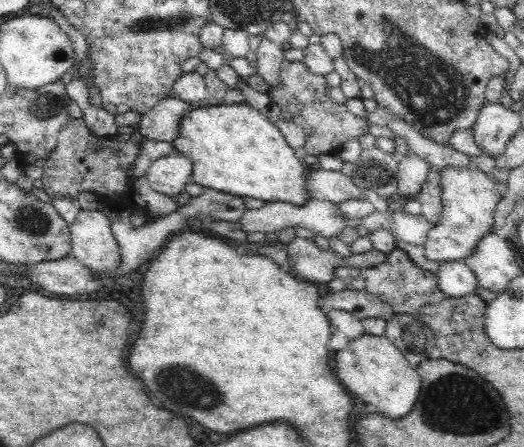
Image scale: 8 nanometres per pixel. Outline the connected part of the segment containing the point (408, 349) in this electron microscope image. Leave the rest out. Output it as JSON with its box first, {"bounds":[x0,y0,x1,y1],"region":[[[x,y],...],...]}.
{"bounds":[384,312,436,369],"region":[[[405,312],[394,313],[385,319],[384,335],[401,350],[414,369],[436,346],[434,332],[414,315]]]}

